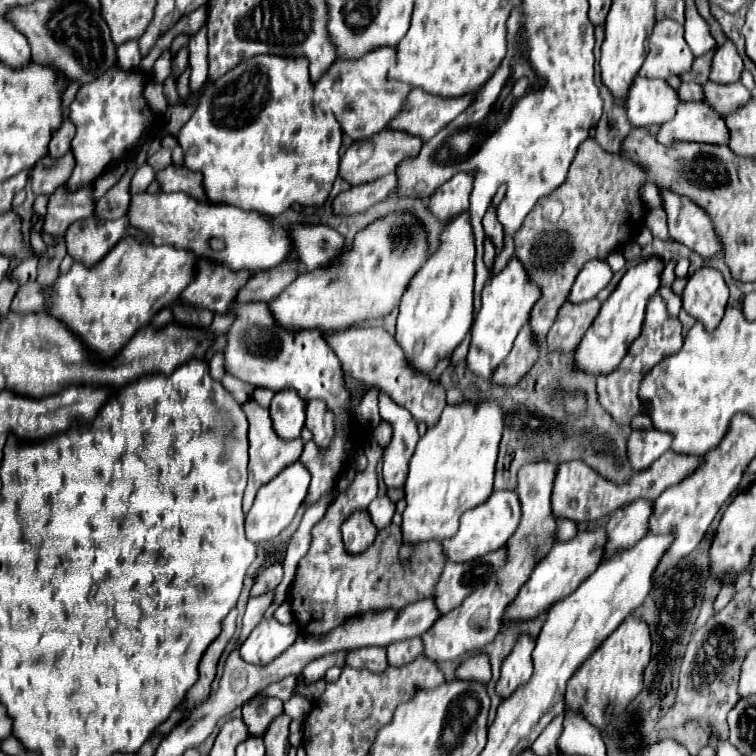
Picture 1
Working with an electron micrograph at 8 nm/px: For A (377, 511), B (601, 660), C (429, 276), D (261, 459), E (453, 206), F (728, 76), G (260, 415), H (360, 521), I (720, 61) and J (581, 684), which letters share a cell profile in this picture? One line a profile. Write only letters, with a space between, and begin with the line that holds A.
A
B J
C
D G
E
F I
H

